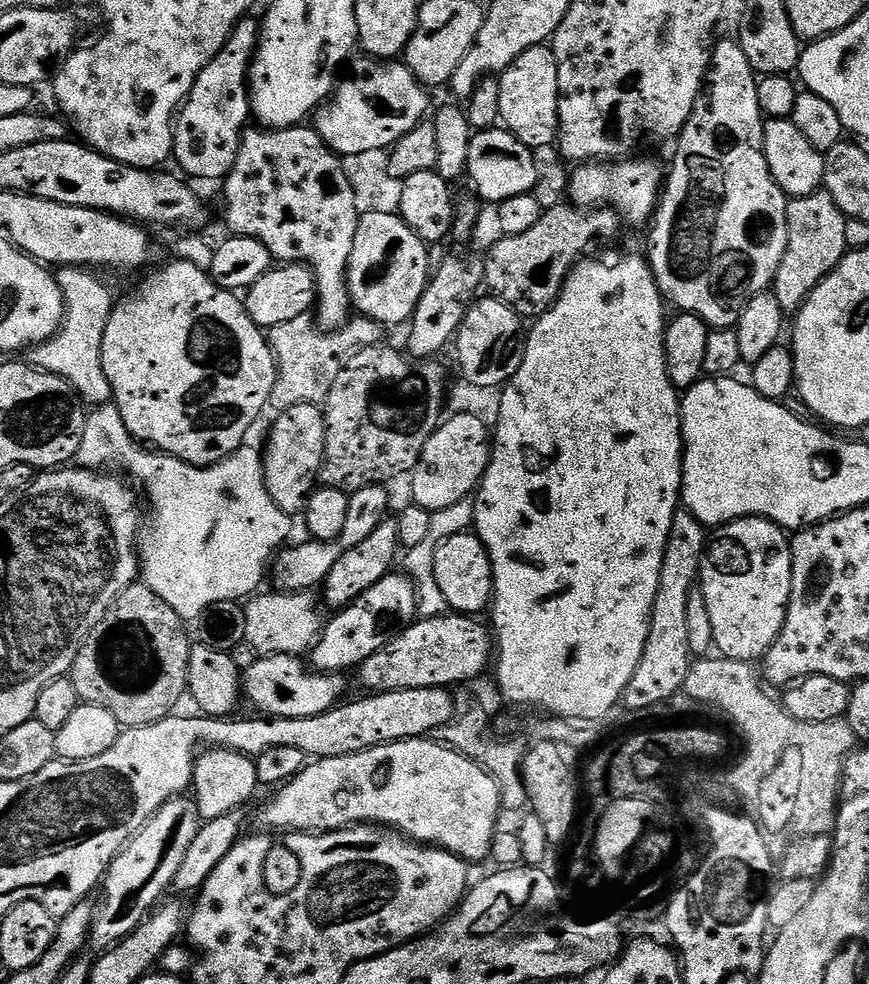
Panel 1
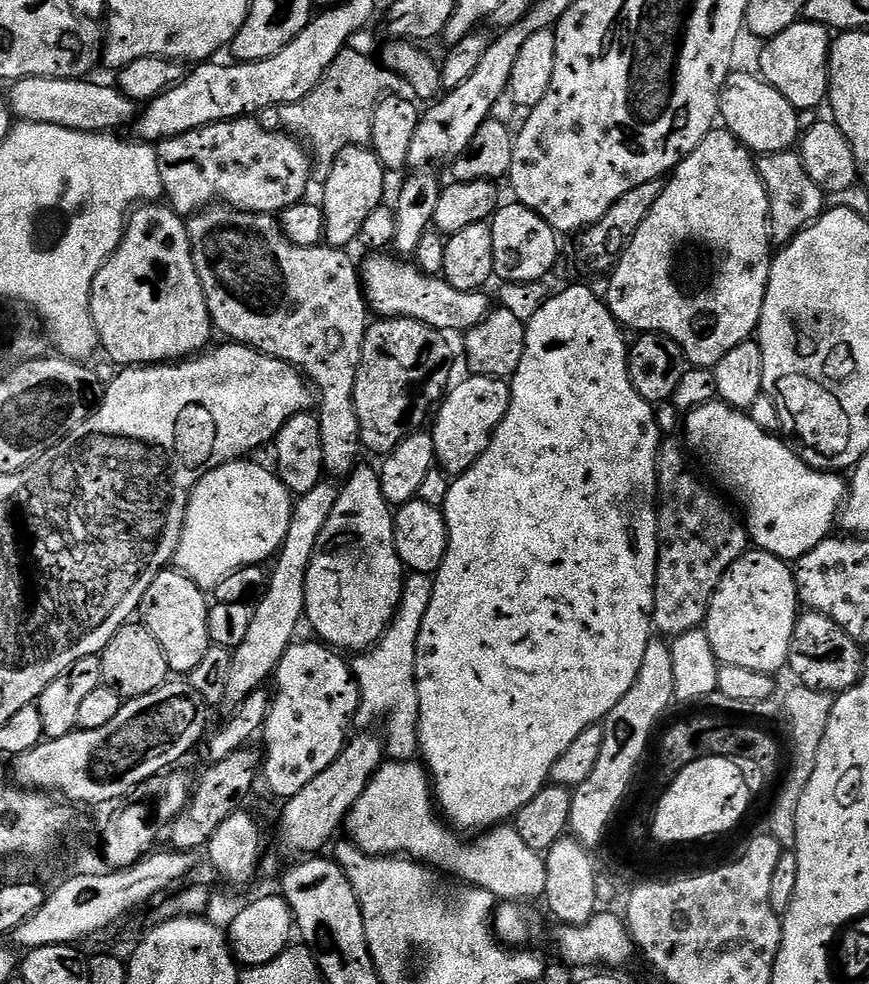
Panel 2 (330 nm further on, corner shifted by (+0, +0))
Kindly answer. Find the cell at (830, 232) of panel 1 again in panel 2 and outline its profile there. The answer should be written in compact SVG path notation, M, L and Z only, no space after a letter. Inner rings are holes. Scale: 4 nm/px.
M799 151L765 152L756 160L756 169L768 191L768 227L773 245L786 245L826 211L826 193L806 172Z

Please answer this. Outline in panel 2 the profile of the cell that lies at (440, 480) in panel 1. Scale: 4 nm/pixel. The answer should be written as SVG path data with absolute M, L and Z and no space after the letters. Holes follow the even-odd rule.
M469 375L460 385L453 387L441 399L430 424L430 435L436 451L436 464L455 478L462 475L490 446L496 428L506 418L506 410L512 401L509 381L495 376ZM456 388L456 389L455 389ZM436 416L436 421L435 420Z

